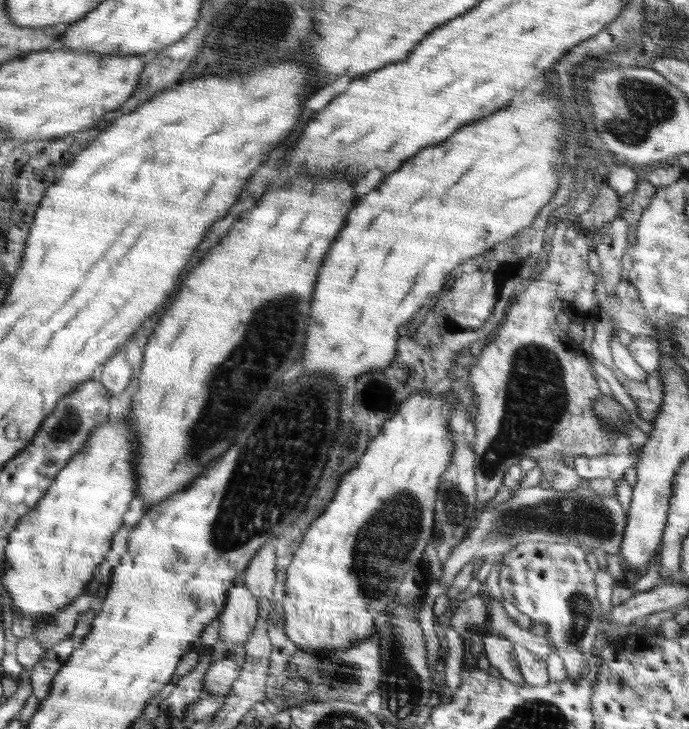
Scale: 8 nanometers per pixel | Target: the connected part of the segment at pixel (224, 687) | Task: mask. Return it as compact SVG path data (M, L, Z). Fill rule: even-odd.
M231 657L210 663L204 675L204 692L208 696L228 695L240 674L240 668Z

